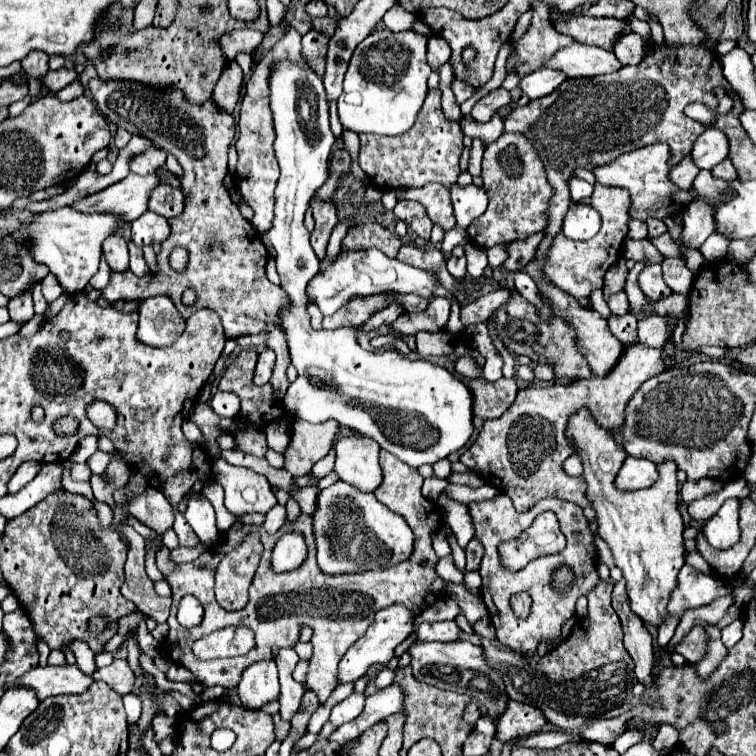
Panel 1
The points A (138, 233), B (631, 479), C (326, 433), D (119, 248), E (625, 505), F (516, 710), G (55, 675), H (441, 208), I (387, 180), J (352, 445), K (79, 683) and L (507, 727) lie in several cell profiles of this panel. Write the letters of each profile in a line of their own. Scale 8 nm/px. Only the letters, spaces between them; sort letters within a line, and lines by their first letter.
A
B
C
D
E
F L
G K
H
I
J

